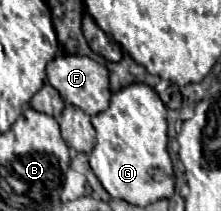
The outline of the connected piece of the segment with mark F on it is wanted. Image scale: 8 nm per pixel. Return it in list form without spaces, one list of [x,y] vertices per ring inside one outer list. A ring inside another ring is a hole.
[[[69,54],[69,56],[53,58],[53,62],[49,62],[49,66],[47,66],[47,78],[49,78],[49,84],[61,94],[65,104],[73,104],[73,106],[81,108],[83,112],[87,112],[89,116],[95,116],[109,108],[109,98],[111,98],[109,72],[105,66],[101,66],[99,62],[95,62],[87,56]]]

